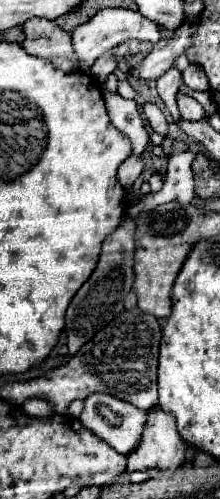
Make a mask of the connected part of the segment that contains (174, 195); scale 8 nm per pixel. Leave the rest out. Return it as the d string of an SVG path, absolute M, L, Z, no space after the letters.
M175 151L169 159L169 169L165 175L163 189L141 197L141 201L129 209L129 215L135 219L141 209L149 209L149 207L153 209L153 207L157 207L161 203L169 203L169 201L191 203L195 197L195 187L193 187L195 183L193 183L193 171L191 171L193 159L195 159L195 153L191 153L191 151L185 151L185 153Z

